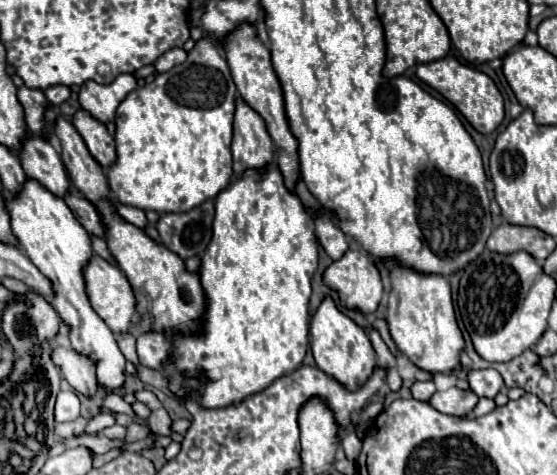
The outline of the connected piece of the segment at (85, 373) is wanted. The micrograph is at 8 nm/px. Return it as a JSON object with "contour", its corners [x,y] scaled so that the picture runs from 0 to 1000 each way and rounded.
{"contour":[[[99,731],[95,764],[110,773],[113,794],[138,827],[153,836],[167,836],[174,827],[174,794],[167,781],[167,764],[160,764],[160,756],[153,756],[149,747],[138,747],[124,731]]]}

